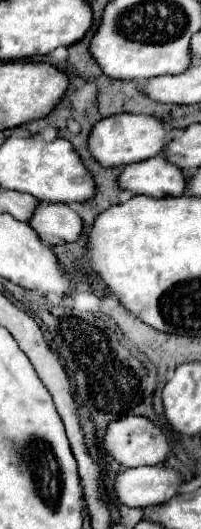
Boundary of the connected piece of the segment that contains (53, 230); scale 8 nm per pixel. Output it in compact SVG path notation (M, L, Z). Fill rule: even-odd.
M41 202L31 218L31 228L49 246L77 242L83 234L83 220L67 204Z

